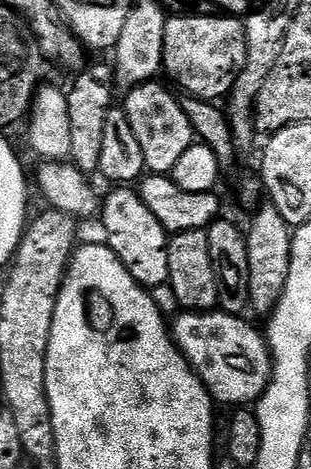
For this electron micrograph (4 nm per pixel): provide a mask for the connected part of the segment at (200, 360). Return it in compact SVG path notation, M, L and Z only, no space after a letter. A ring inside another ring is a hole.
M185 311L177 319L171 325L173 343L204 383L205 390L214 402L218 406L237 405L233 407L248 406L245 405L248 401L249 404L256 402L265 390L271 372L269 349L262 334L258 330L256 333L247 322L241 321L245 319L224 311Z

